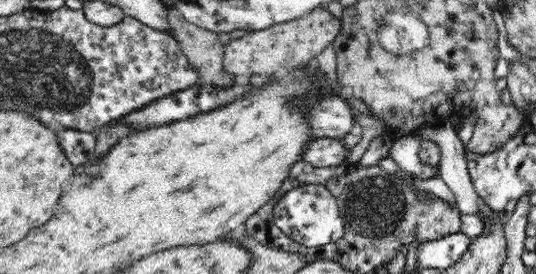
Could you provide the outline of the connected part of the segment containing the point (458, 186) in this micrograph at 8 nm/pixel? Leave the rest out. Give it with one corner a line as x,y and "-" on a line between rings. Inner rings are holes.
450,123
442,126
423,126
418,131
422,138
428,138
440,148
440,164
438,172
447,186
456,196
456,206
462,214
475,214
484,212
490,218
503,218
507,220
507,213
496,213
491,210
473,187
467,170
465,149
461,139
453,131

